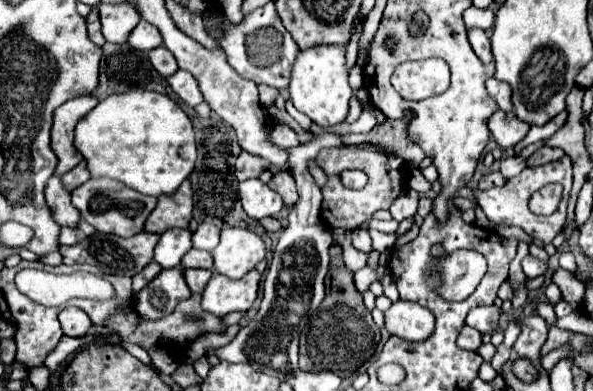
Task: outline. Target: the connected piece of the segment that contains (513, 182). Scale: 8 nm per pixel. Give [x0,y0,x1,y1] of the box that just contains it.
[475,156,573,244]

